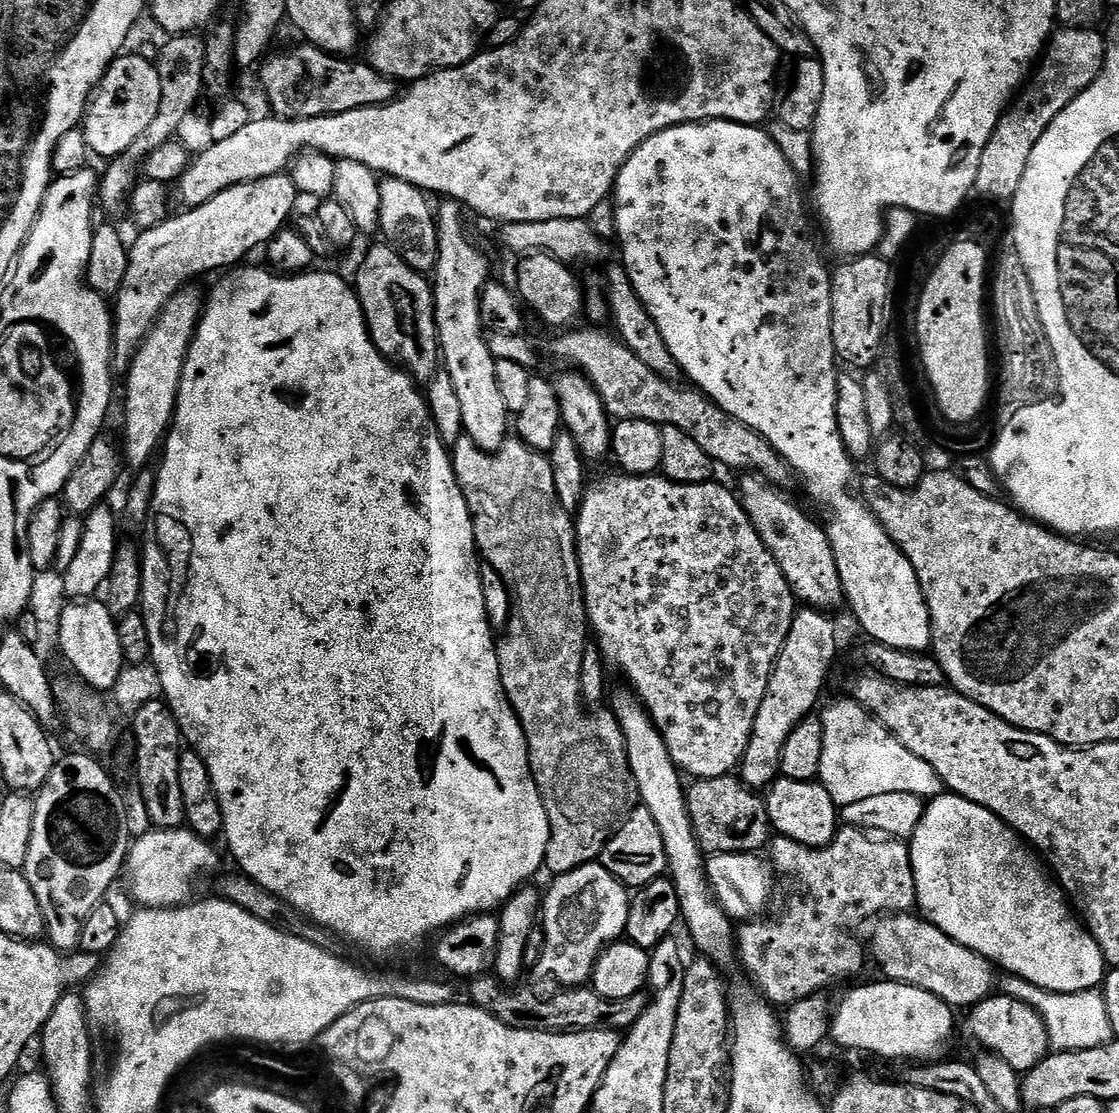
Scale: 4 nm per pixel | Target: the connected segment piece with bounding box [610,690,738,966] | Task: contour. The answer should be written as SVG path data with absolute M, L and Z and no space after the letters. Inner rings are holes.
M625 690L625 692L613 691L610 696L610 710L616 715L616 720L620 724L620 729L624 735L624 745L628 751L628 761L630 770L634 774L634 782L638 786L640 804L646 810L650 810L650 818L658 826L658 831L662 834L662 842L666 846L666 858L668 859L668 872L674 887L678 890L678 902L680 903L680 914L683 923L688 923L688 932L692 935L692 940L701 948L703 955L718 966L725 966L731 960L735 961L738 956L736 940L734 937L734 924L730 921L729 913L725 912L714 899L714 893L706 873L706 856L700 851L700 844L696 841L696 835L692 829L692 823L688 817L688 801L686 799L686 784L682 779L682 773L670 758L666 750L666 742L662 734L656 728L656 723L649 716L644 704L636 696L635 692Z

